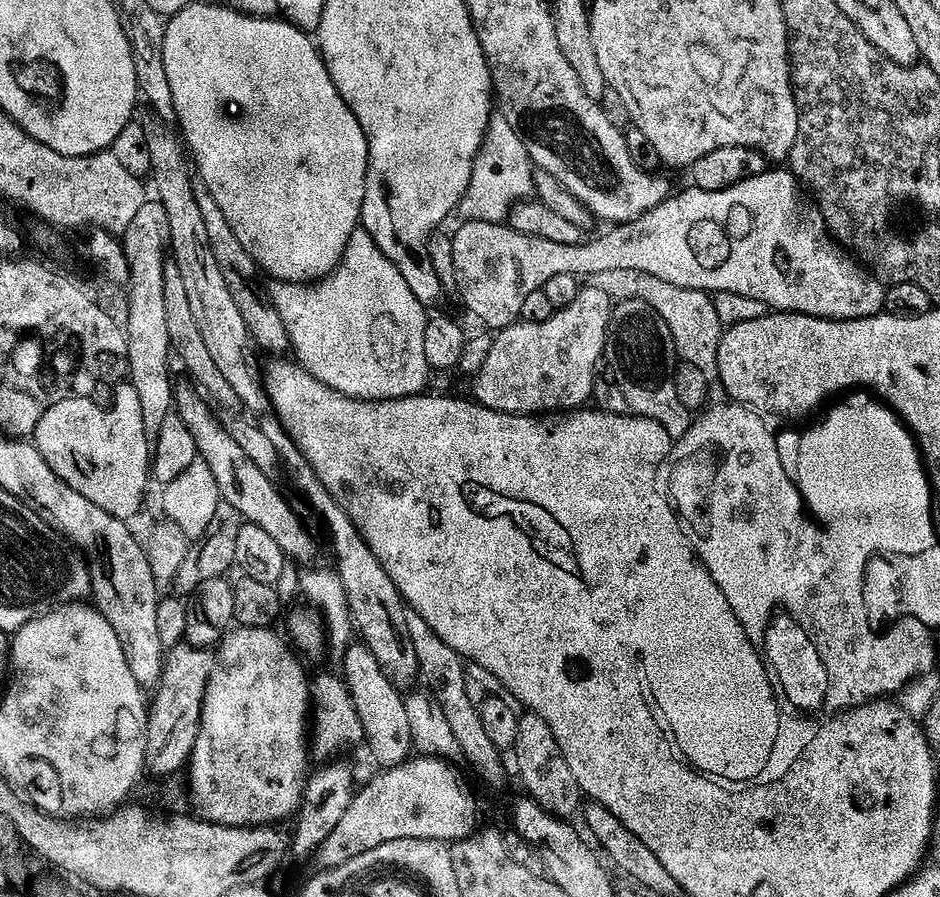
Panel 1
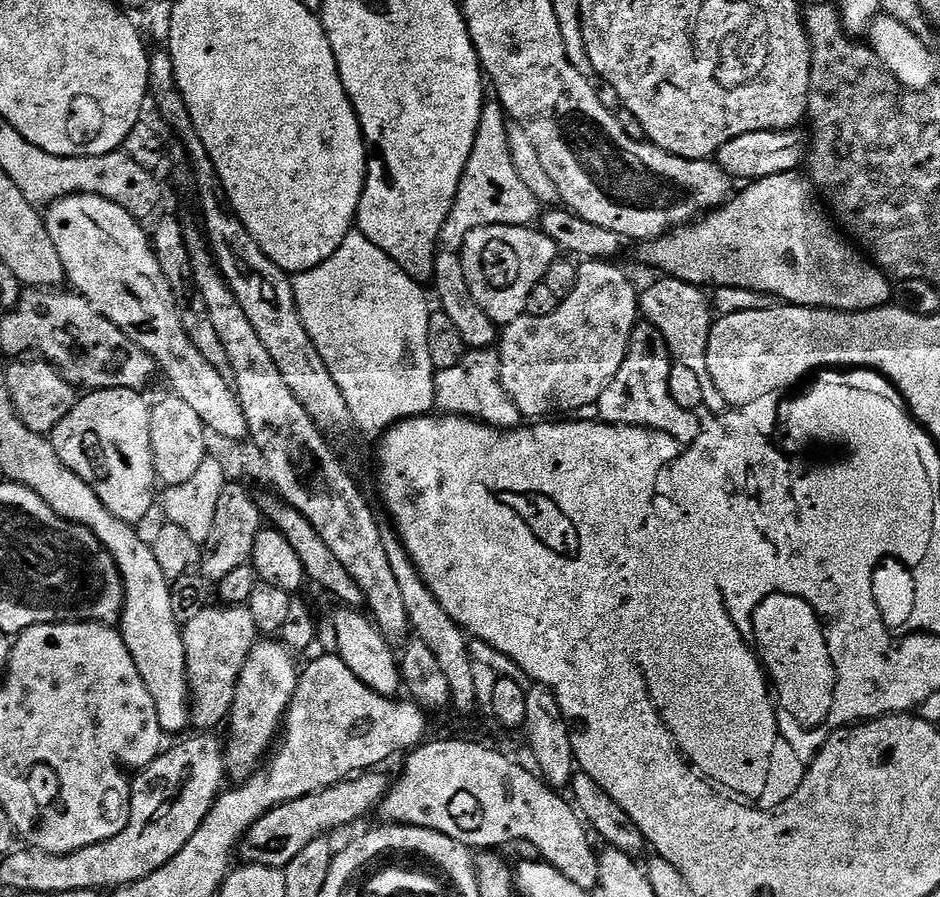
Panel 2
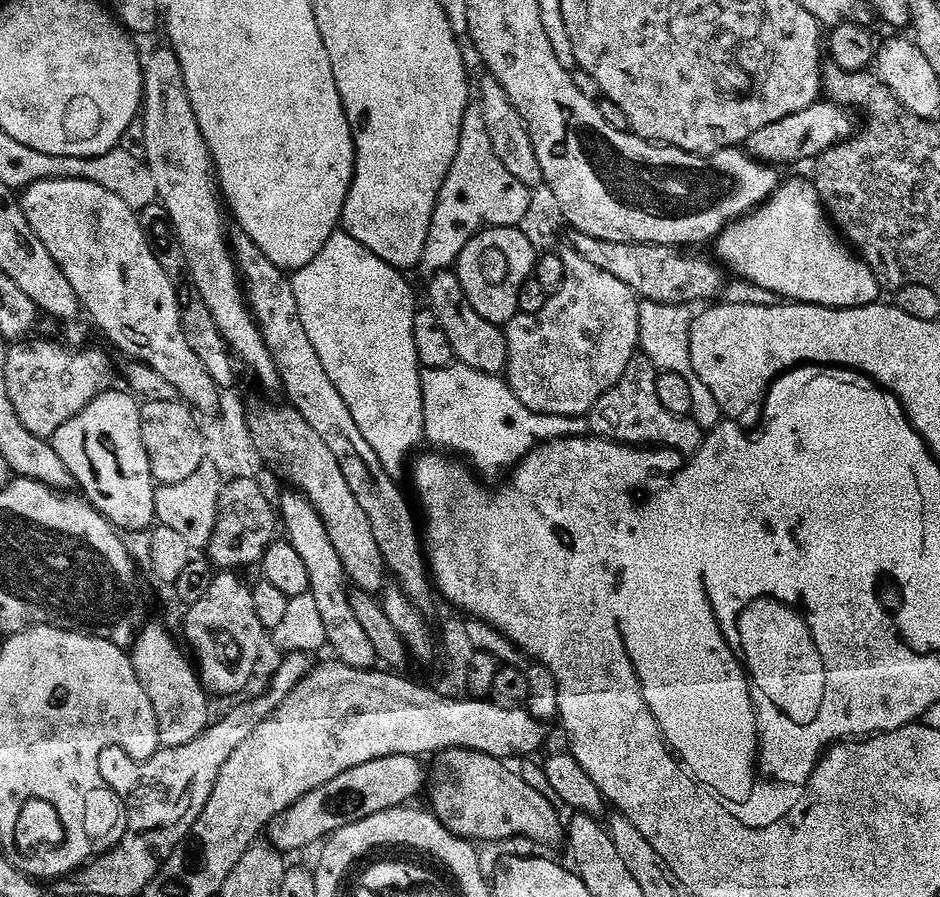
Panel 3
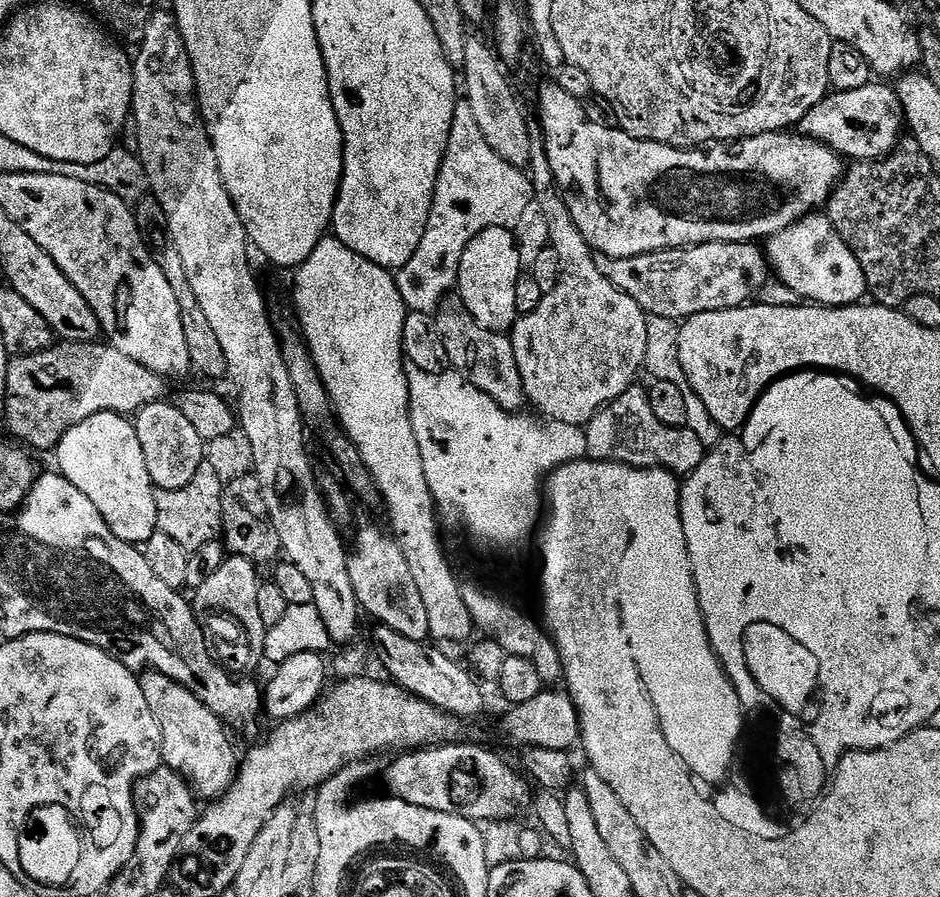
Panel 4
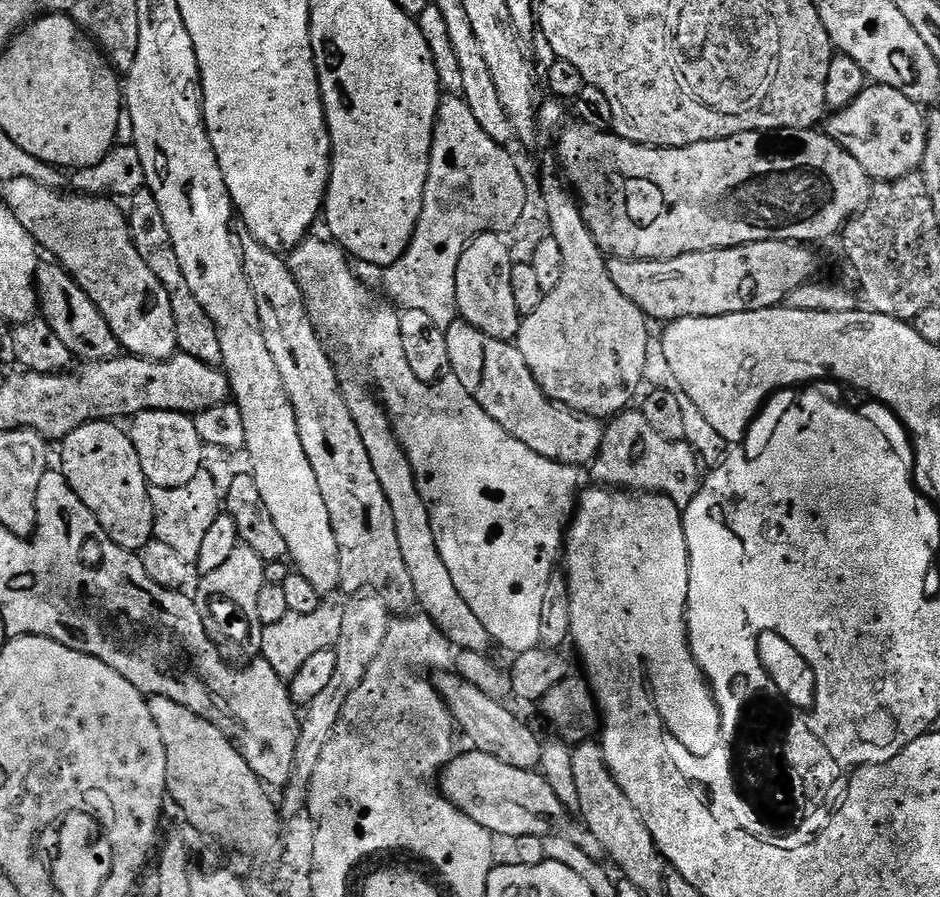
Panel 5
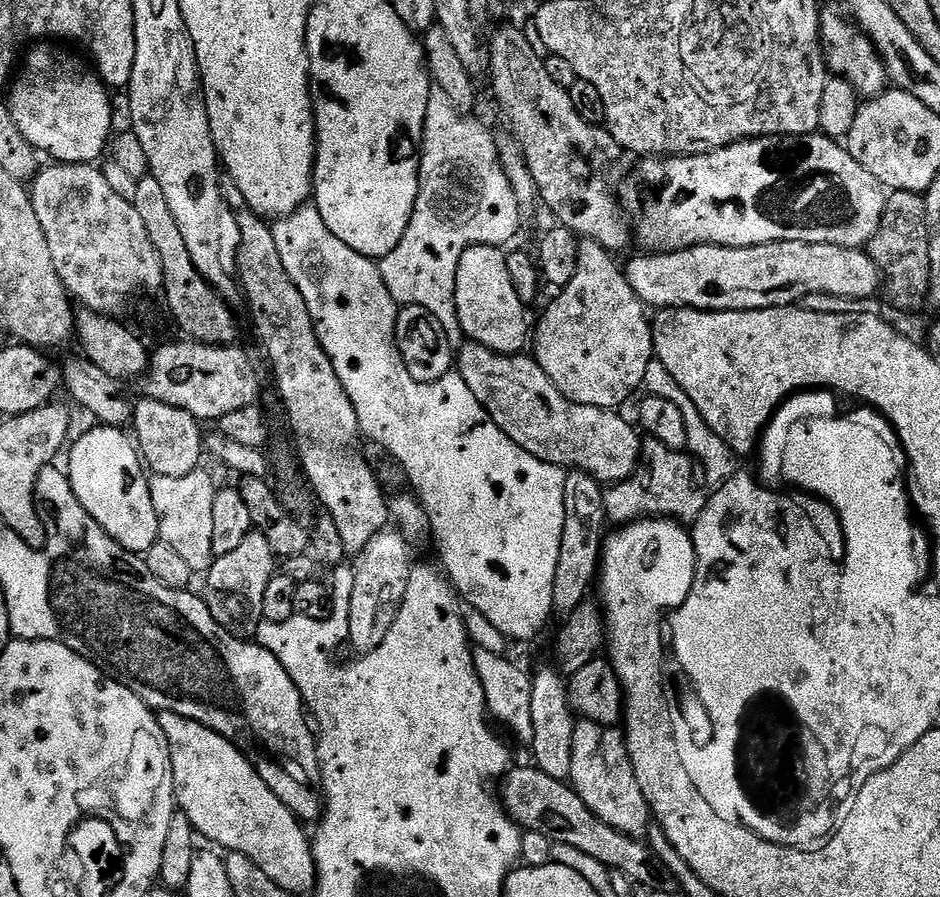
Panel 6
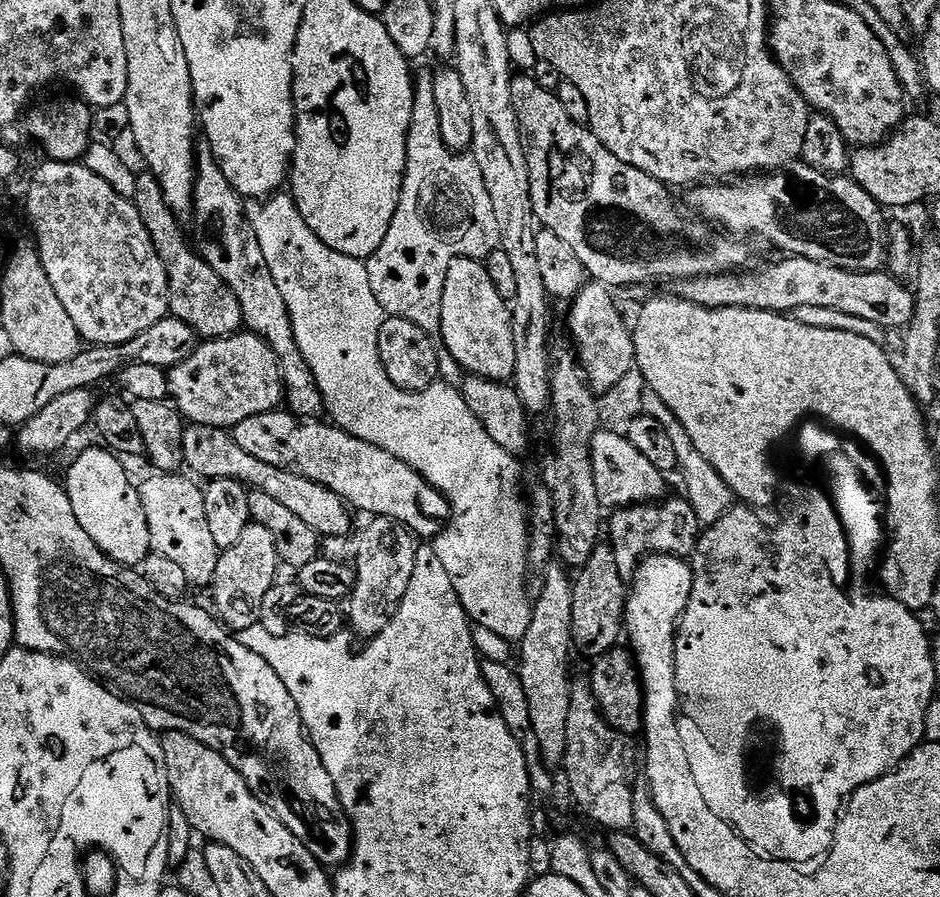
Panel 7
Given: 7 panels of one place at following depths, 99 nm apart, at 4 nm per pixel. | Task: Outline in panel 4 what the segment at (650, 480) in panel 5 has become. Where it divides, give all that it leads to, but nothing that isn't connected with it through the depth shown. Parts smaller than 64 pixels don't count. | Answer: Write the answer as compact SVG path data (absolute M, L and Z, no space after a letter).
M638 386L628 387L605 408L594 413L584 428L588 456L593 460L613 460L631 468L664 468L678 478L686 478L705 458L706 449L698 442L698 434L685 427L675 428L660 422L650 408L647 391Z

